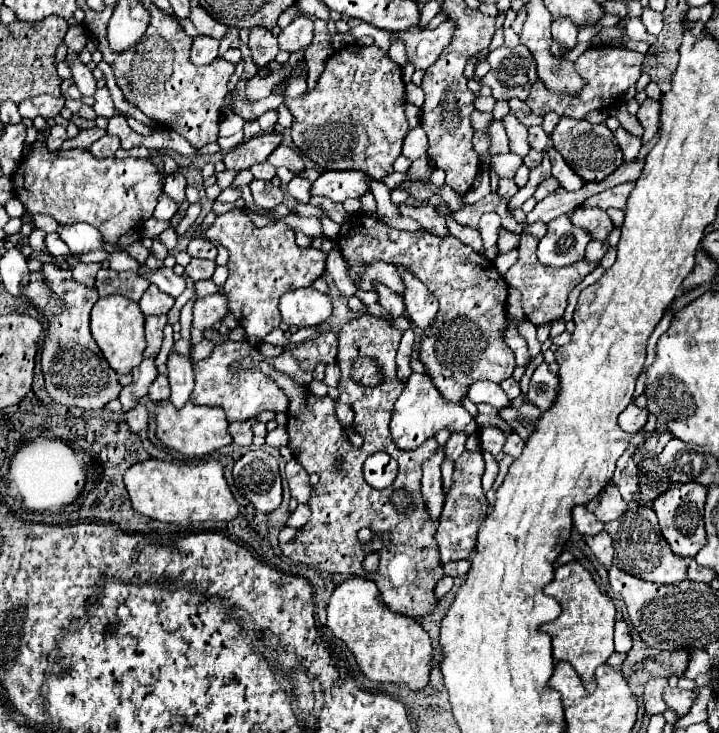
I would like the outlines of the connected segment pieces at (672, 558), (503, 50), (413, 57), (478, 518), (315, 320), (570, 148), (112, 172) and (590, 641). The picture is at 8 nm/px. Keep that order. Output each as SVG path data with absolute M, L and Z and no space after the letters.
M637 506L635 510L627 510L623 516L617 520L605 524L605 532L613 536L613 564L637 578L649 580L649 582L659 582L659 584L679 584L687 576L687 564L689 560L677 558L671 550L669 544L665 542L655 512L649 506Z
M523 44L515 48L499 46L487 56L487 62L491 64L491 70L481 78L481 84L491 88L495 100L527 100L529 90L537 80L537 70L533 56Z
M447 20L435 30L423 30L423 32L411 30L399 38L407 46L409 62L417 70L427 70L431 64L435 64L441 50L449 44L449 40L453 38L453 32L455 32L455 24Z
M465 450L455 460L453 484L451 484L451 490L445 498L445 506L443 506L443 512L441 512L441 518L439 518L439 528L437 528L437 534L435 534L443 564L453 562L453 560L469 558L471 552L475 550L477 528L485 520L485 514L487 514L487 498L485 498L485 492L481 488L483 470L485 470L483 458L477 452L467 452Z
M299 288L281 296L279 310L283 322L289 326L305 328L323 324L331 316L333 304L331 298L323 292L317 292L313 288Z
M561 118L555 132L551 134L551 144L563 154L567 164L587 182L601 182L605 176L615 172L625 162L613 132L605 124L595 126L595 124L589 124L587 120Z
M43 142L33 144L35 150L21 160L19 170L13 174L13 186L17 198L25 204L25 210L35 214L49 214L53 216L59 224L77 224L77 222L87 222L95 226L105 242L115 244L119 236L127 234L133 228L139 228L145 220L153 216L153 210L157 206L159 196L163 194L161 186L161 176L157 166L153 164L151 158L105 158L99 160L95 158L89 150L65 150L65 152L49 152Z
M571 562L555 570L555 580L545 586L545 594L553 596L563 612L557 620L543 624L539 630L547 632L553 640L553 658L573 664L587 692L595 692L595 668L605 664L613 654L613 624L615 624L615 604L611 598L601 594L591 574L579 564Z

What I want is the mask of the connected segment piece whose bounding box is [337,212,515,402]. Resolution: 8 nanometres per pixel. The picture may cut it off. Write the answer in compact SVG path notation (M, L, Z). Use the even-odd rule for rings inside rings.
M363 212L351 214L345 220L337 244L343 258L349 262L355 282L365 270L363 264L383 260L389 264L403 264L437 296L439 312L435 324L421 336L419 360L445 400L461 402L473 382L491 380L501 384L513 374L513 350L509 350L503 340L509 286L487 256L481 256L451 234L439 238L427 230L403 232Z

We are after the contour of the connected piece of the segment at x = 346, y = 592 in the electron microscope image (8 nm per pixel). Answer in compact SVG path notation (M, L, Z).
M353 576L335 588L327 606L327 628L347 644L369 680L405 682L411 690L427 686L433 658L429 634L413 618L391 612L371 580Z

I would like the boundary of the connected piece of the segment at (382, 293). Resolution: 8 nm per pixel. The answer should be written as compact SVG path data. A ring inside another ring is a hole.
M375 282L373 288L375 288L377 296L379 296L379 304L381 304L393 318L403 316L405 306L403 306L403 296L401 296L401 294L393 292L391 288L387 288L387 286L381 284L381 282Z

